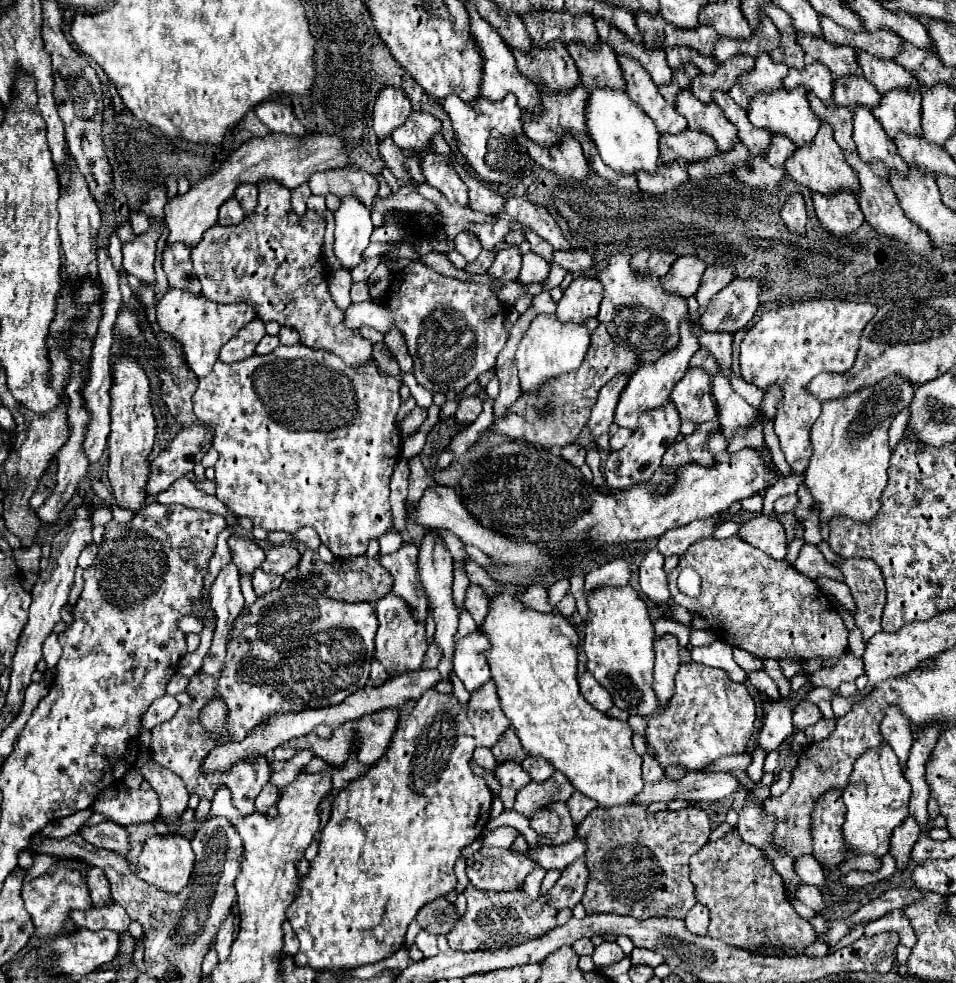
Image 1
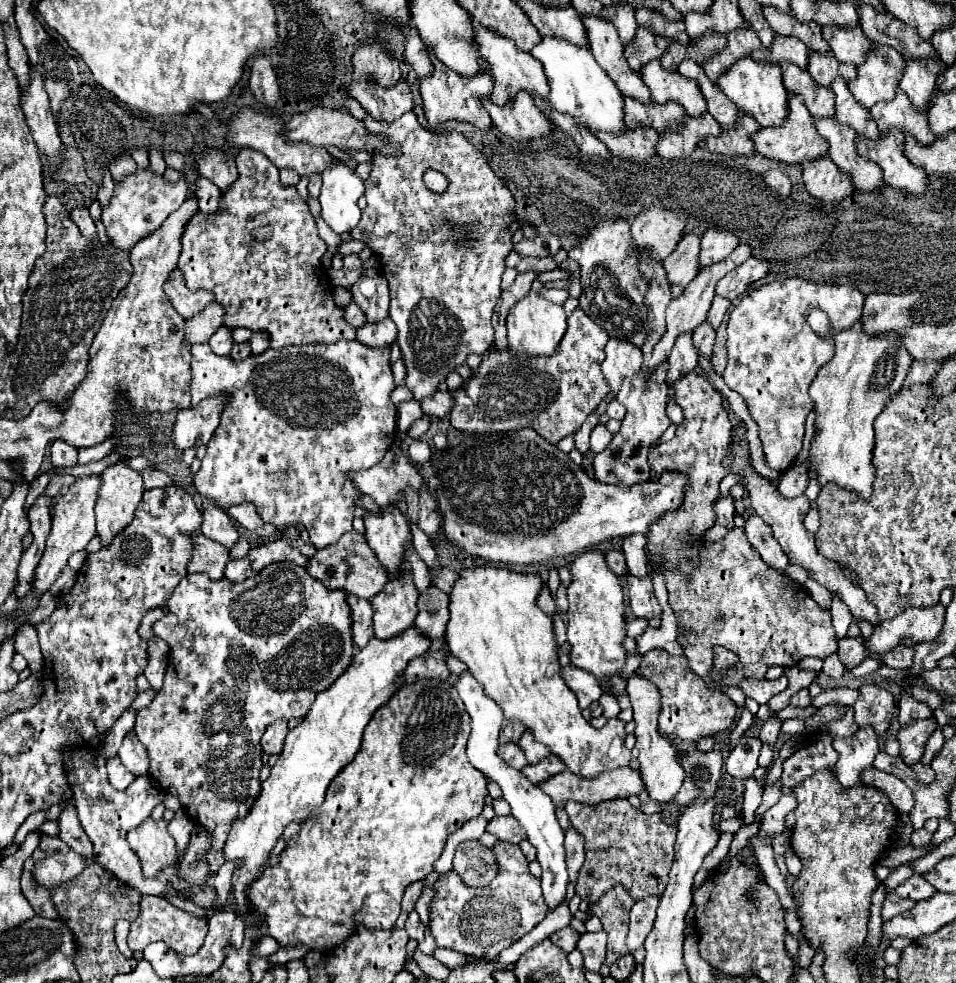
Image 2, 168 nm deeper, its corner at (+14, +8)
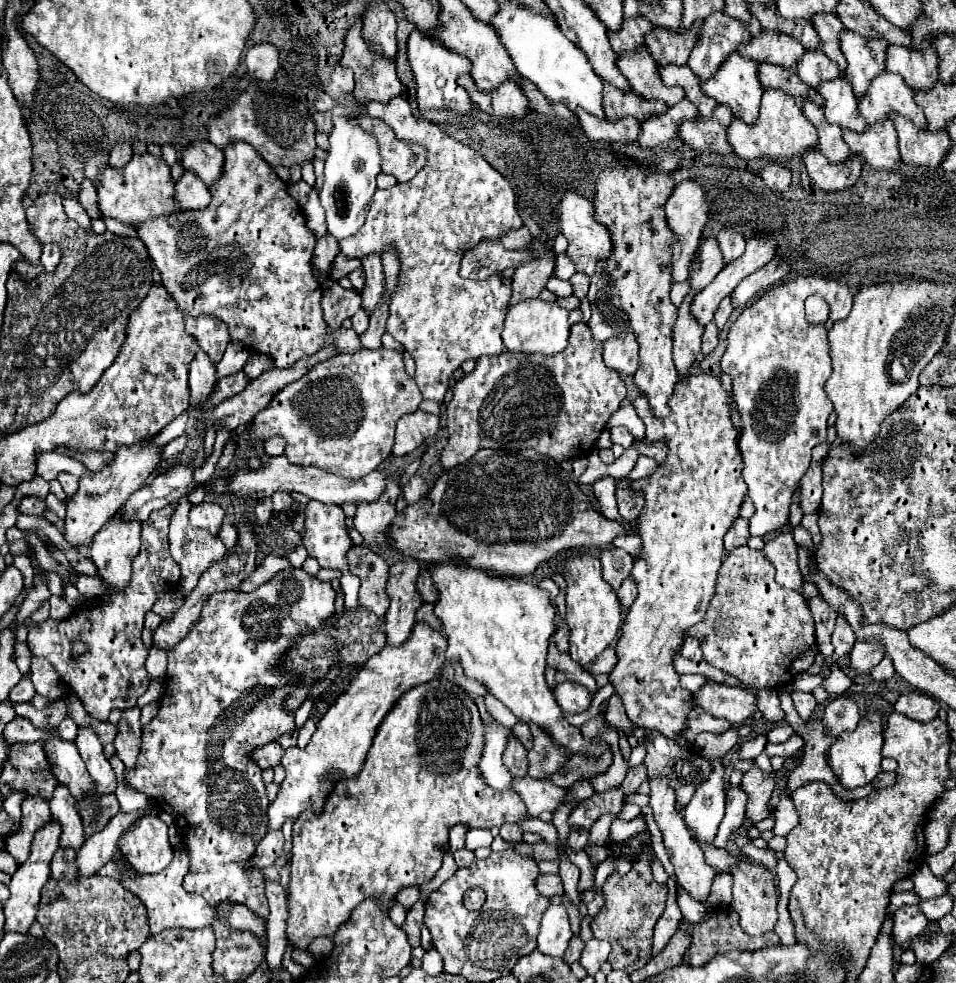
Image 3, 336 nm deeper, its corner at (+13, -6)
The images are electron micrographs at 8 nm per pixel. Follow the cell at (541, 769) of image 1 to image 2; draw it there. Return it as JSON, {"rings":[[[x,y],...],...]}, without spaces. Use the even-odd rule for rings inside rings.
{"rings":[[[526,731],[526,733],[522,735],[522,739],[518,741],[518,745],[520,745],[520,749],[524,751],[524,755],[526,755],[526,759],[528,759],[530,765],[534,765],[534,763],[542,761],[546,755],[550,755],[550,749],[546,749],[542,743],[534,741],[532,735],[530,735],[530,731]]]}

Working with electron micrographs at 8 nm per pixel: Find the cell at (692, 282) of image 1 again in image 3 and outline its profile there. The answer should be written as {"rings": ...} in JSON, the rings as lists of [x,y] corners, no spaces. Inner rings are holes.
{"rings":[[[715,237],[711,239],[705,239],[701,243],[701,255],[699,255],[699,261],[693,263],[693,269],[691,269],[691,289],[695,291],[701,291],[705,289],[715,277],[717,273],[725,267],[723,263],[723,255],[719,251],[719,243]]]}

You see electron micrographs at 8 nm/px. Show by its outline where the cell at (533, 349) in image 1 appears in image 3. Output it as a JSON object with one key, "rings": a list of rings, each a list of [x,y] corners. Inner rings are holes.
{"rings":[[[525,299],[519,301],[517,305],[509,307],[509,313],[505,317],[503,325],[503,343],[507,351],[513,353],[543,353],[543,355],[555,355],[567,347],[569,339],[569,311],[559,307],[553,301],[543,301],[543,299]]]}

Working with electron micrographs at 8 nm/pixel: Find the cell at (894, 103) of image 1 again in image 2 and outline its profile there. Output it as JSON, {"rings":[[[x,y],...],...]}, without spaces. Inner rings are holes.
{"rings":[[[874,45],[874,51],[858,67],[858,77],[848,83],[854,99],[864,109],[870,109],[878,101],[890,101],[896,97],[904,65],[906,61],[896,49]]]}

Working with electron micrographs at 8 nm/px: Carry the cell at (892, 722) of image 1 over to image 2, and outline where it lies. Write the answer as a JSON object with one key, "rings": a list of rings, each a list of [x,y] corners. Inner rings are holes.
{"rings":[[[878,685],[860,687],[860,697],[854,703],[854,721],[860,727],[868,725],[876,731],[876,735],[884,737],[894,713],[896,713],[896,705],[892,693],[888,693]]]}

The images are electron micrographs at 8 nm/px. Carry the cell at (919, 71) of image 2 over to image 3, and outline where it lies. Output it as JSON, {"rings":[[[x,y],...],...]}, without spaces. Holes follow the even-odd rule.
{"rings":[[[923,39],[921,49],[907,49],[907,47],[887,47],[887,63],[885,69],[891,73],[899,73],[907,87],[919,91],[919,89],[931,89],[935,81],[939,79],[939,59],[933,49],[933,45]]]}

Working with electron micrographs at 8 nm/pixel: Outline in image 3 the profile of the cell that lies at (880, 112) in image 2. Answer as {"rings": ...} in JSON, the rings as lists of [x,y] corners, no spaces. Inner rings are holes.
{"rings":[[[881,71],[871,81],[871,87],[863,97],[859,97],[859,113],[867,123],[875,123],[879,119],[887,119],[889,111],[897,111],[899,115],[911,119],[919,129],[925,129],[925,115],[915,105],[911,89],[903,83],[903,79],[895,73]]]}

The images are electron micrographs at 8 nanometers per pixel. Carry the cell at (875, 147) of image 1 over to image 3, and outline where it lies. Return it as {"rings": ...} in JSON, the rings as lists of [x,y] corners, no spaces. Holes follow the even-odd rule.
{"rings":[[[847,77],[819,83],[819,87],[815,87],[815,91],[819,91],[819,95],[823,97],[823,111],[825,111],[825,117],[829,123],[847,127],[851,131],[867,129],[867,121],[859,115],[857,97],[851,91]]]}

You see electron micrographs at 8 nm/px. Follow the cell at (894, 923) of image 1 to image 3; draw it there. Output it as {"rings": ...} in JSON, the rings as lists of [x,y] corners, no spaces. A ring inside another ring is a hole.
{"rings":[[[905,905],[895,911],[893,917],[893,939],[897,943],[905,943],[917,935],[921,935],[927,927],[927,917],[919,911],[917,905]]]}

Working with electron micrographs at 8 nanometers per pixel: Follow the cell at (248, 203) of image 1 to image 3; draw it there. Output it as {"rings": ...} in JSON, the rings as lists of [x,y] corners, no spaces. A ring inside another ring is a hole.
{"rings":[[[197,139],[181,151],[181,163],[187,171],[197,173],[209,187],[223,173],[223,151],[209,139]]]}

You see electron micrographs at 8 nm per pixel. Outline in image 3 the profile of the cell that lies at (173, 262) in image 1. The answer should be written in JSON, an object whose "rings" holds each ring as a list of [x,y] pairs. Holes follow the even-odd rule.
{"rings":[[[199,315],[195,319],[185,317],[185,331],[195,337],[199,347],[209,355],[213,363],[221,361],[229,343],[229,333],[221,319],[213,319],[209,315]]]}

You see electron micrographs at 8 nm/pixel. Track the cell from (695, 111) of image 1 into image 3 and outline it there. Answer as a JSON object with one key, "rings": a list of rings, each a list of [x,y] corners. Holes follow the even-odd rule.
{"rings":[[[639,51],[639,55],[623,55],[623,59],[617,57],[615,63],[629,81],[631,89],[645,99],[661,99],[667,105],[675,105],[685,97],[681,87],[663,85],[657,73],[657,63],[651,59],[649,51]]]}

